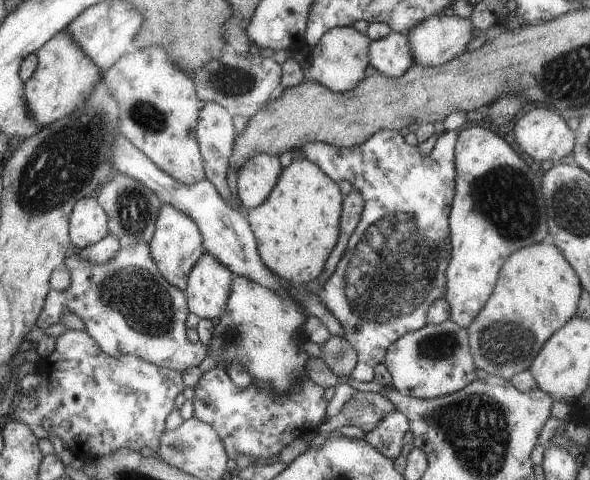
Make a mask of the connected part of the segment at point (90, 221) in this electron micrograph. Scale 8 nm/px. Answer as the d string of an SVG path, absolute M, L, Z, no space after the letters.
M96 197L81 198L73 208L69 220L72 244L79 249L101 241L109 234L107 213Z

